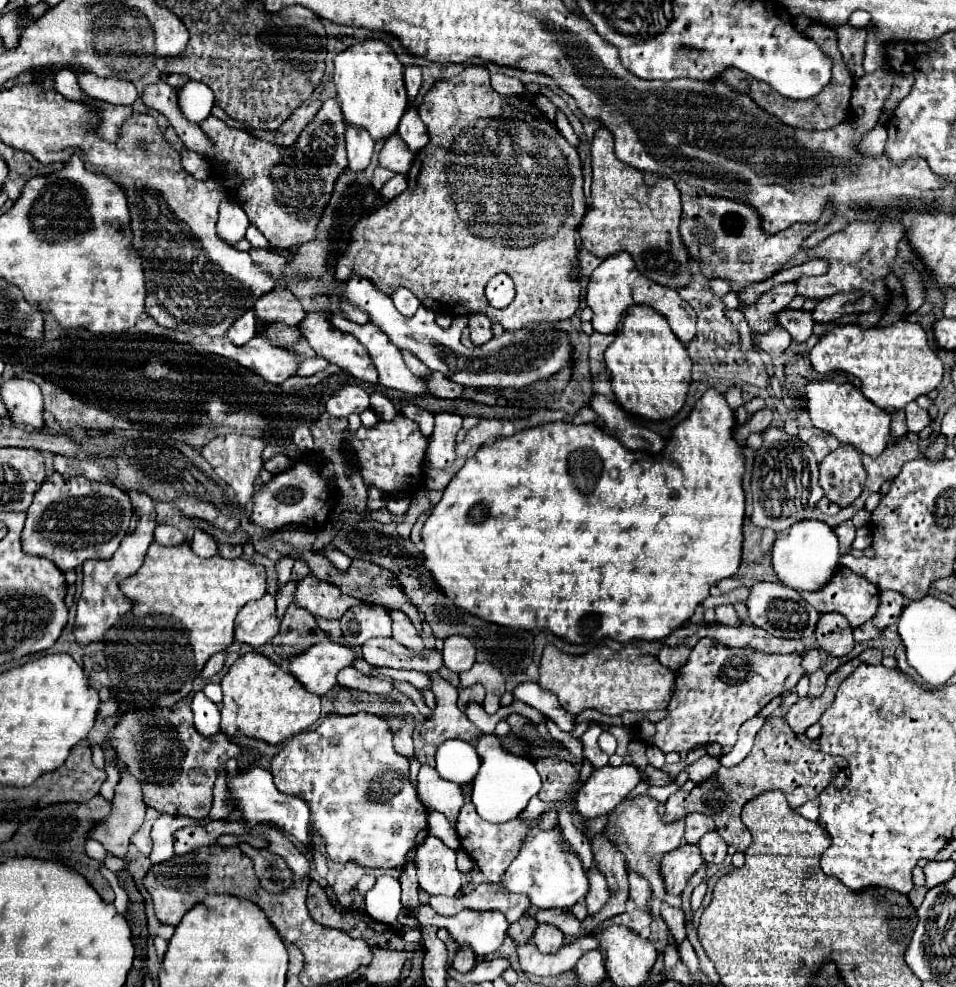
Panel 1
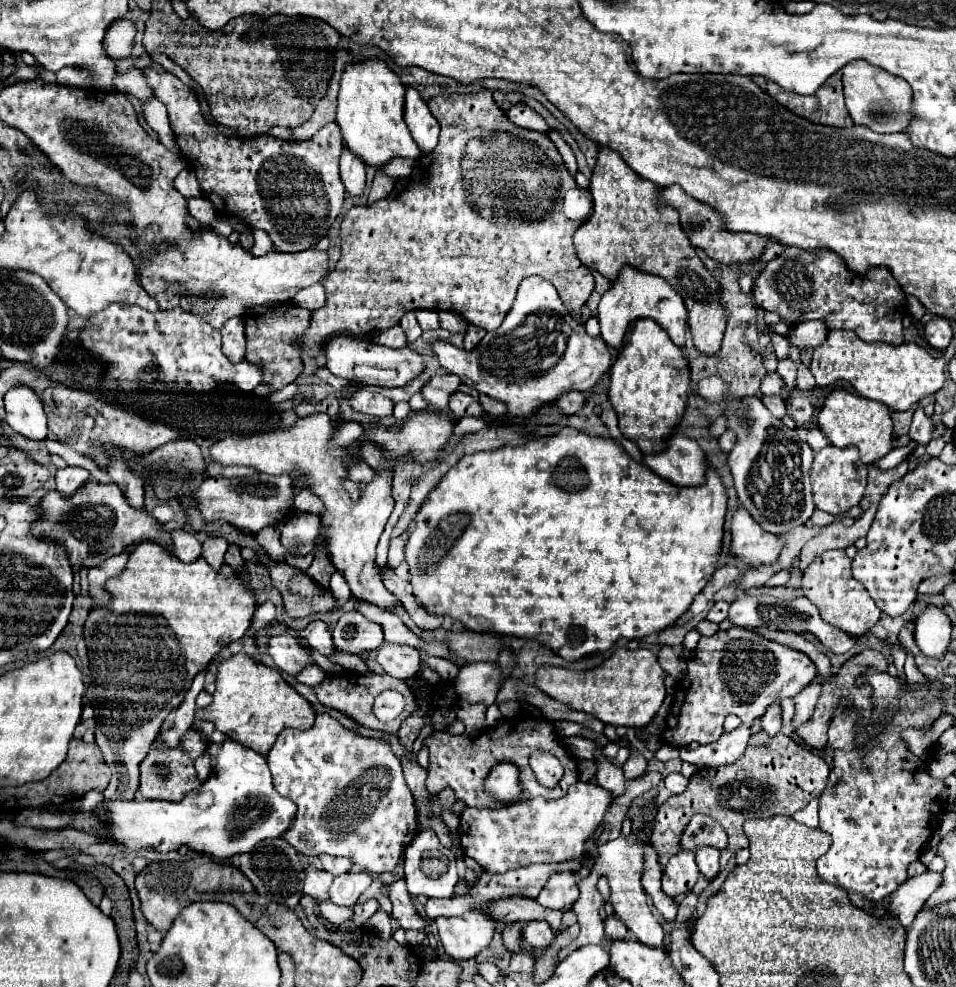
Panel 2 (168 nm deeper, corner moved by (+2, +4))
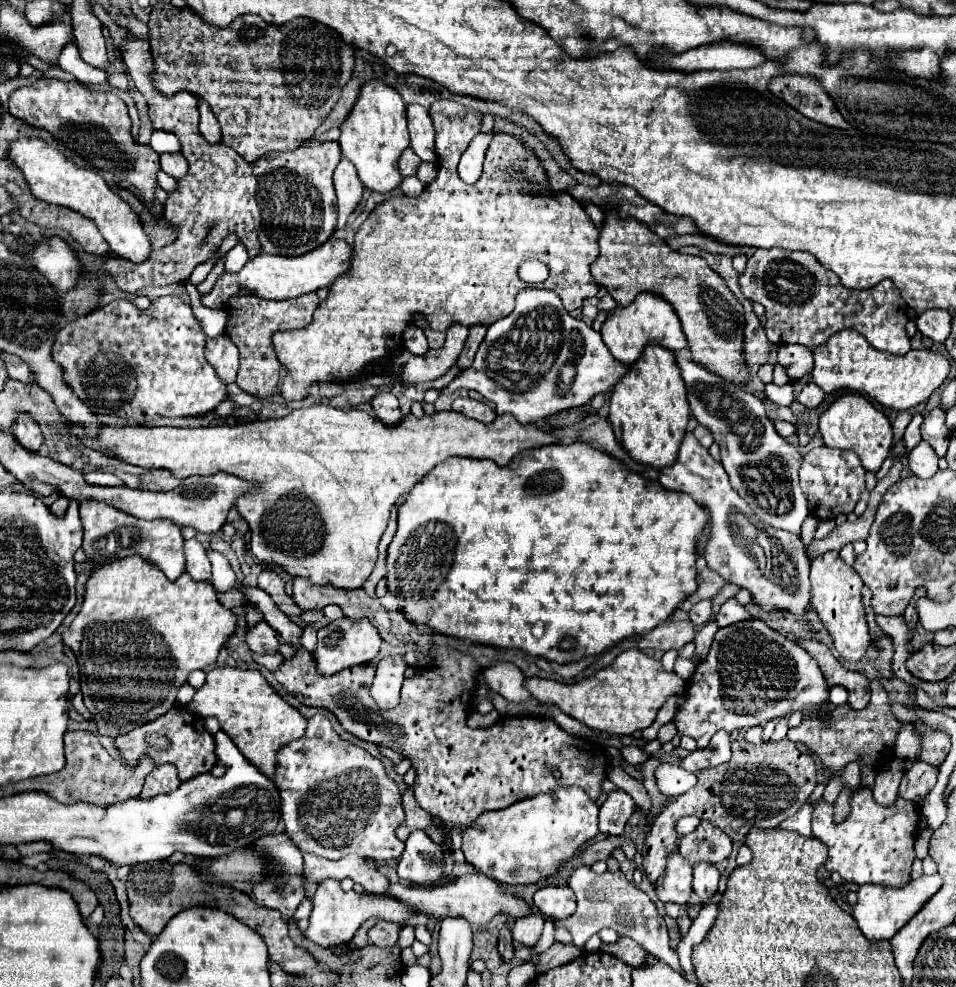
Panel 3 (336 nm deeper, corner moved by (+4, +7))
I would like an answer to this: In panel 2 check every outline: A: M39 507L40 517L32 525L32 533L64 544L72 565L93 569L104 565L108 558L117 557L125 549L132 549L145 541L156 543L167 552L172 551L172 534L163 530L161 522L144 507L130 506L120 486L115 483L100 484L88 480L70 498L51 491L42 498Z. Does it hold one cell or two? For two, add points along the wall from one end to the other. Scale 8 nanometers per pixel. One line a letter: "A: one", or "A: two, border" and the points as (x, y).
A: one

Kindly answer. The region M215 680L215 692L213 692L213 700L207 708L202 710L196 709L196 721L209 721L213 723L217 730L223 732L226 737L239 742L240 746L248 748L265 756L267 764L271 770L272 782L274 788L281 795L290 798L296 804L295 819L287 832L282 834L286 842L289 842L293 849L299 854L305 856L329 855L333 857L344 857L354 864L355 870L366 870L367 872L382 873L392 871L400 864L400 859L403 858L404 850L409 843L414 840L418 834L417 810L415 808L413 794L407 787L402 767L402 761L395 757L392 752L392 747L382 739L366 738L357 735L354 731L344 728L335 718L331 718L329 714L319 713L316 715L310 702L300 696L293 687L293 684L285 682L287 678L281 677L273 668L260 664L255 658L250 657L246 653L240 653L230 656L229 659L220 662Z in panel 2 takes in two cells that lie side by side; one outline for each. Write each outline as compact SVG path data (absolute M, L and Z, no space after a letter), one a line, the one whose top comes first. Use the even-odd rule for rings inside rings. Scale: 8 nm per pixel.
M246 653L232 655L220 662L216 677L213 700L207 708L196 709L196 721L213 723L226 737L261 756L269 754L281 731L286 728L309 730L315 723L313 707L296 692L293 684L289 686L285 682L287 678Z
M319 713L316 715L315 723L309 730L297 730L293 728L286 728L281 731L279 737L275 741L275 745L266 756L267 764L271 770L272 782L274 788L281 795L290 798L296 804L297 811L295 811L295 819L287 832L282 834L286 842L289 842L293 849L297 850L299 854L305 856L329 855L333 857L344 857L354 864L355 870L366 870L367 872L382 873L392 871L400 864L400 859L403 858L404 850L406 850L409 843L414 840L418 834L417 810L415 808L413 794L407 787L402 767L402 761L395 757L392 752L391 745L382 739L366 738L357 735L354 731L344 728L335 718L331 718L329 714Z

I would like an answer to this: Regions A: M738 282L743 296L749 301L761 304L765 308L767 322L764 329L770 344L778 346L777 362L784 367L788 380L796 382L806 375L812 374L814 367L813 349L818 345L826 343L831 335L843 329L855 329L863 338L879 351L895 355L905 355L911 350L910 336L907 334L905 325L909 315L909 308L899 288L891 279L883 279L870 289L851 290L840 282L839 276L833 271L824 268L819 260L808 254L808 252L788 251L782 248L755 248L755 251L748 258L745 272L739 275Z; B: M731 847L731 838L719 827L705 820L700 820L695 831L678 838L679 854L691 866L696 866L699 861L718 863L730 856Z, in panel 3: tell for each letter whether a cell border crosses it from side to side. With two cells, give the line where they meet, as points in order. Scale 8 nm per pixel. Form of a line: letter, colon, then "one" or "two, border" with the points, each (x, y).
A: two, border (778, 346), (786, 343), (799, 343), (812, 349)
B: one

